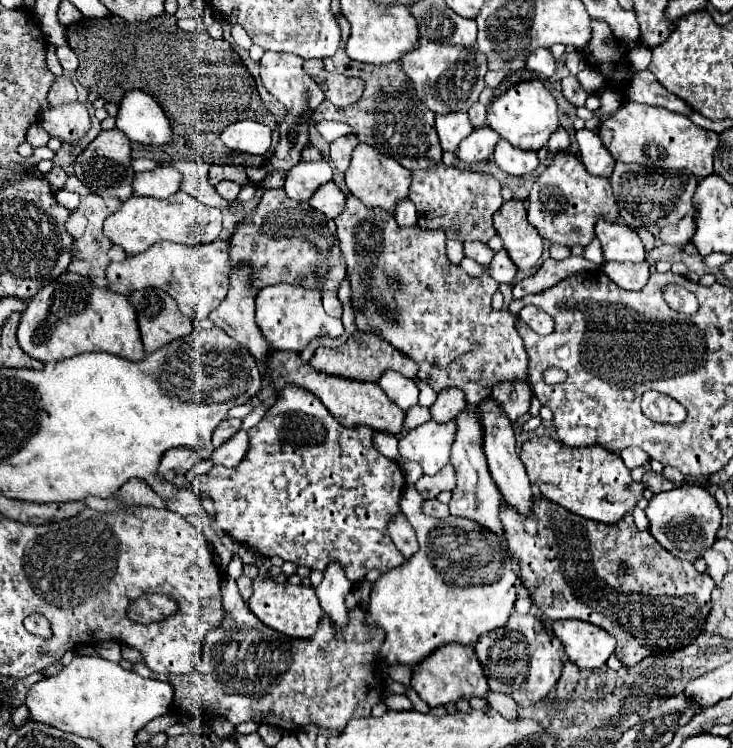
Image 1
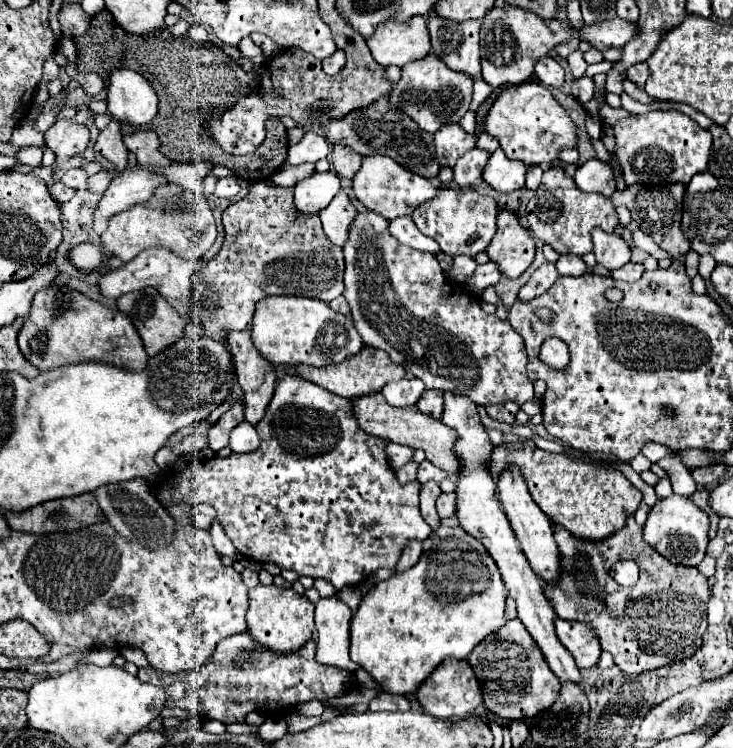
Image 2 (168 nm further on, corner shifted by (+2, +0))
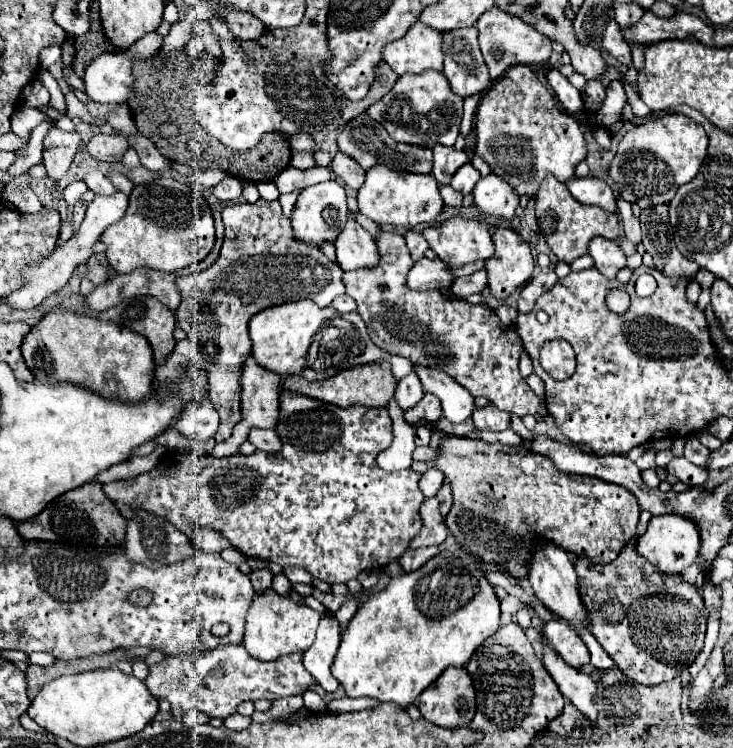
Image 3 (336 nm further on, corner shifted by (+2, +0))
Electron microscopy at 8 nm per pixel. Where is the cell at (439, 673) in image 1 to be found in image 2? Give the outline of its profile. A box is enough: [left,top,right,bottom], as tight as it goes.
[417,658,483,718]

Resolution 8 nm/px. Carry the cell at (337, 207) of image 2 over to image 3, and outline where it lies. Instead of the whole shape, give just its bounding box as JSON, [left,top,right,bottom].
[333,212,379,270]

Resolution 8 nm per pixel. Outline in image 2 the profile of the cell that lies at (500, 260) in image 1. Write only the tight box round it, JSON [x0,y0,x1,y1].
[467,262,501,296]

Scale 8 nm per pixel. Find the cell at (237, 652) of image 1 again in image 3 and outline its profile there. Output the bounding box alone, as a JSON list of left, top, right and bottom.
[143,644,319,720]

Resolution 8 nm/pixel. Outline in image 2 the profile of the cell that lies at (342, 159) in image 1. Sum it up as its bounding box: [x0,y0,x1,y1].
[331,144,363,180]

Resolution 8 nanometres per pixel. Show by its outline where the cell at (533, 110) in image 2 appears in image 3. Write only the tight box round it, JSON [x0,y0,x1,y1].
[475,66,587,198]

